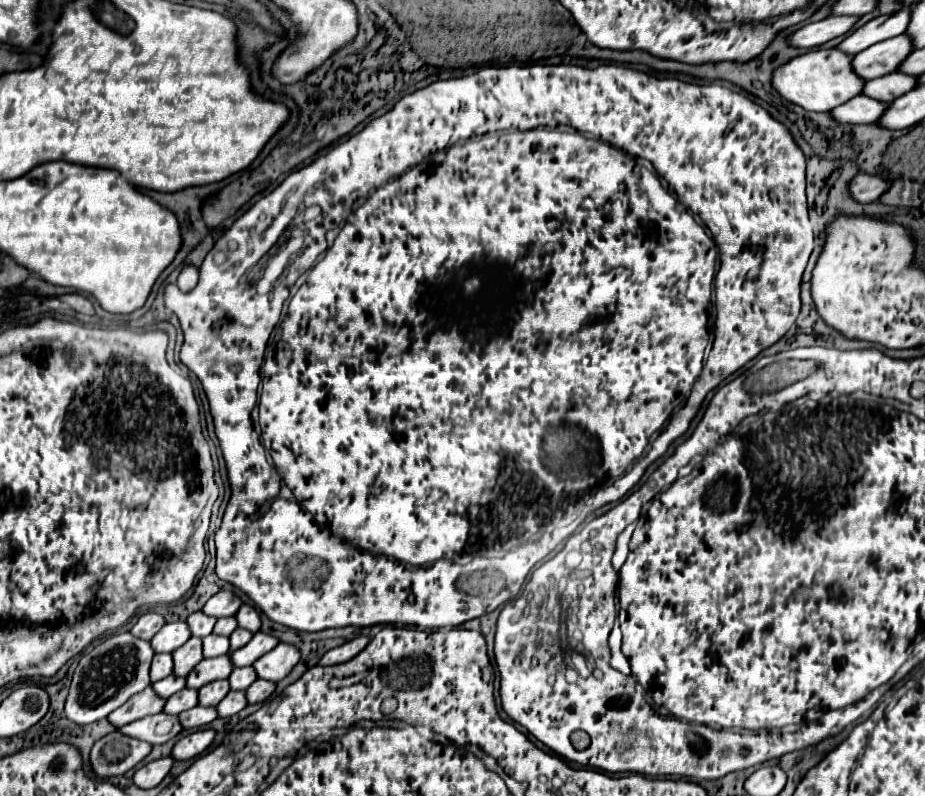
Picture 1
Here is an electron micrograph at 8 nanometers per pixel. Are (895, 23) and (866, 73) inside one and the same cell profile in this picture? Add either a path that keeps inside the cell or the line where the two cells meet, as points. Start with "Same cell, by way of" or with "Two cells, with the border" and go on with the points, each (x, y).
Two cells, with the border (853, 57), (854, 54), (863, 52), (866, 48), (872, 47), (874, 44), (882, 42), (882, 40), (895, 38), (905, 33)

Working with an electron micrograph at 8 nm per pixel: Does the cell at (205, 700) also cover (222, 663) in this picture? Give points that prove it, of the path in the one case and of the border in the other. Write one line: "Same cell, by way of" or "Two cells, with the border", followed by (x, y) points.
Two cells, with the border (198, 690), (200, 688), (203, 688), (206, 684), (211, 684), (216, 680), (228, 679)

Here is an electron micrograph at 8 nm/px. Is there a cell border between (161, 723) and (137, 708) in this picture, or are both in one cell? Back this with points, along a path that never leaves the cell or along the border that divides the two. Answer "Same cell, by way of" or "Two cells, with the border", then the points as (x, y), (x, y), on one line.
Two cells, with the border (117, 729), (130, 724), (130, 722), (140, 720), (140, 718), (162, 713)

